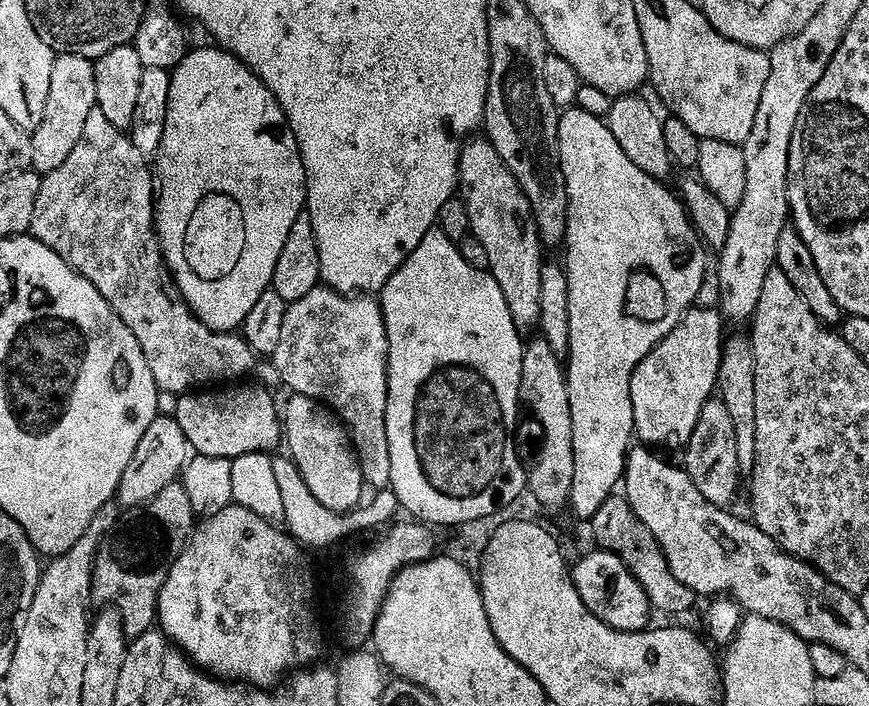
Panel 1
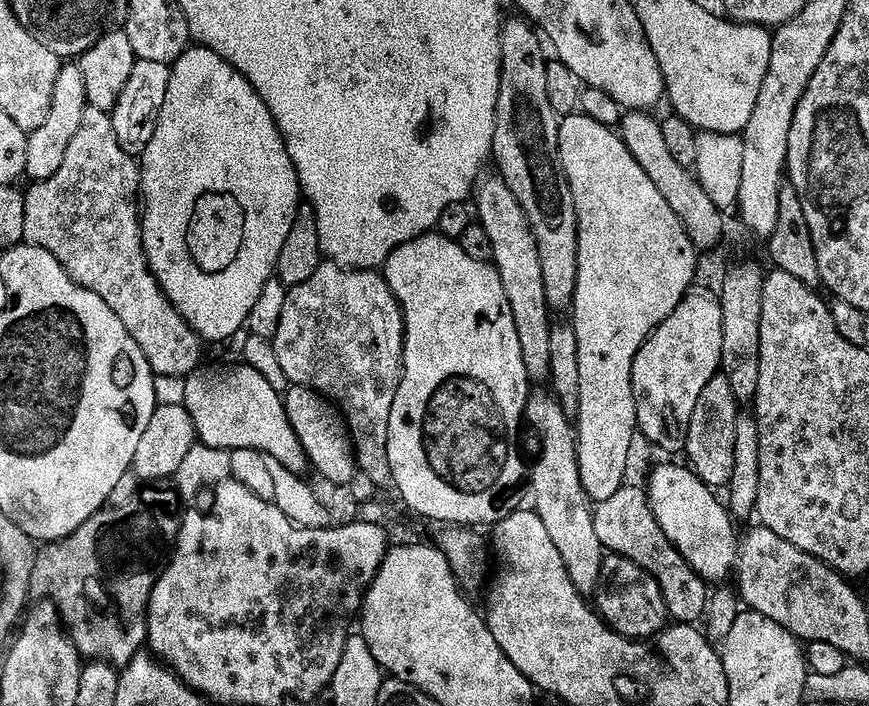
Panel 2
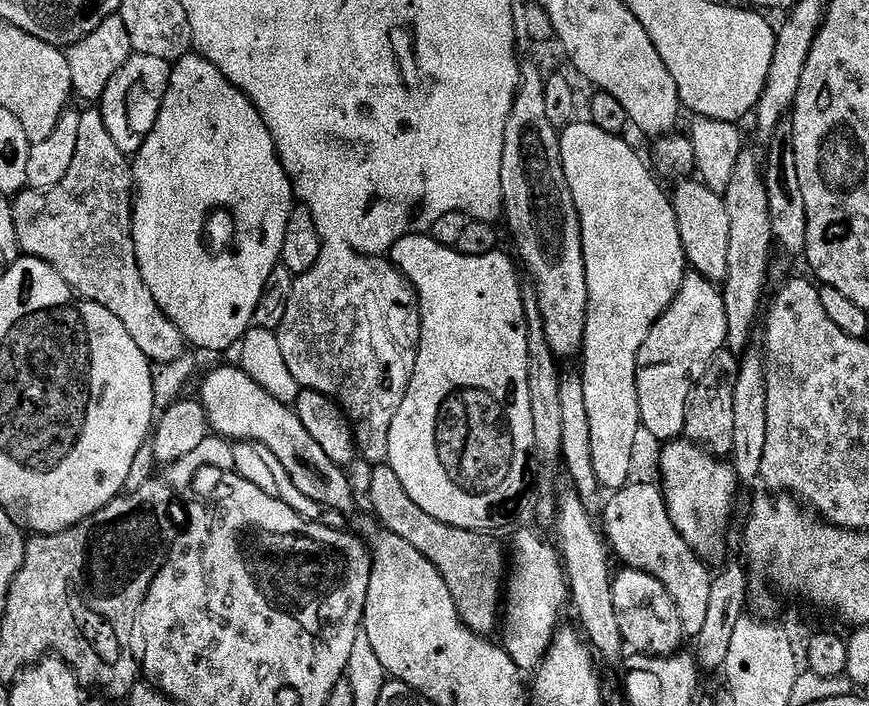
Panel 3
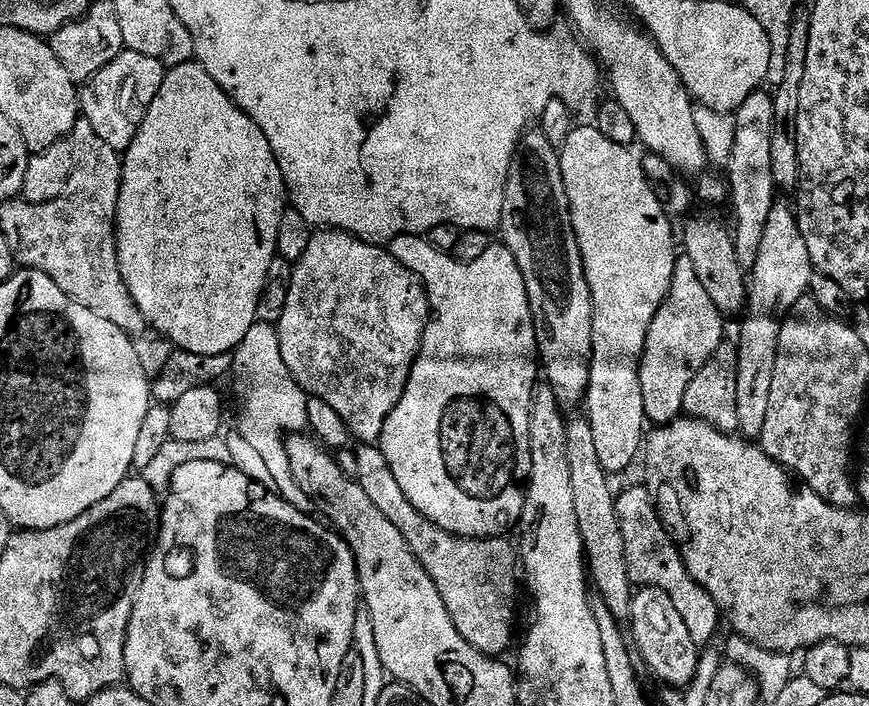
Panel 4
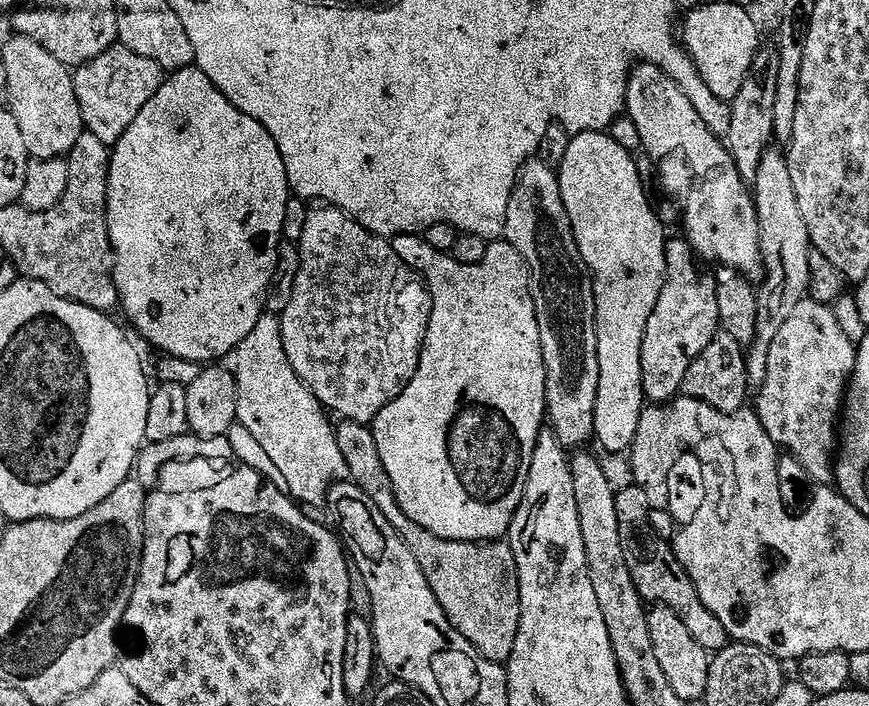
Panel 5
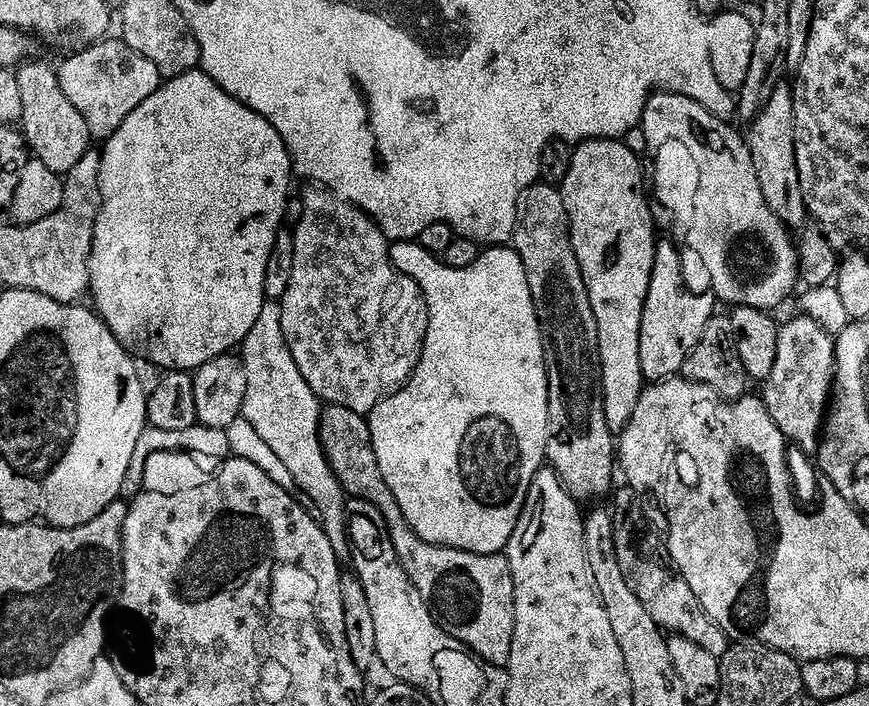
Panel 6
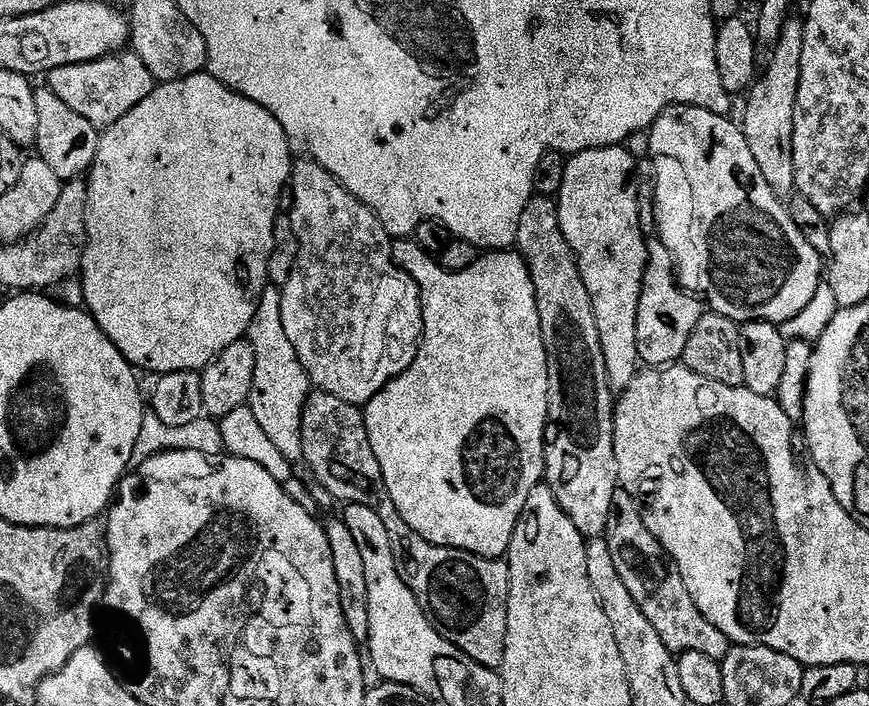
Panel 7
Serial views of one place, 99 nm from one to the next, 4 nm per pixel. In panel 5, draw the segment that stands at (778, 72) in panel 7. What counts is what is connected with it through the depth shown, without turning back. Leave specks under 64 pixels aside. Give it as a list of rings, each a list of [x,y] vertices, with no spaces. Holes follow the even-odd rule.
[[[770,146],[762,154],[761,164],[754,177],[754,199],[758,214],[760,249],[764,259],[762,279],[758,284],[758,318],[756,339],[747,349],[748,383],[759,386],[766,378],[766,362],[770,362],[770,342],[782,330],[782,322],[790,318],[794,306],[808,296],[810,286],[810,254],[813,252],[812,239],[806,230],[806,218],[798,208],[798,194],[794,192],[794,178],[790,178],[787,155],[776,146]]]

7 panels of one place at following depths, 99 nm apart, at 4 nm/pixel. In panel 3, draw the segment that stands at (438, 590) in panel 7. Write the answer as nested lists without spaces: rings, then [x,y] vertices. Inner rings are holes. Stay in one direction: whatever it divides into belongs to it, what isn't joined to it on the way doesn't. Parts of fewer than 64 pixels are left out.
[[[388,463],[375,465],[366,500],[372,503],[375,519],[383,527],[398,534],[398,538],[406,538],[406,542],[442,574],[442,582],[446,582],[446,590],[450,590],[450,598],[454,598],[462,623],[477,636],[491,637],[491,632],[495,628],[497,631],[502,624],[502,597],[506,591],[505,545],[503,548],[495,540],[497,537],[487,532],[462,530],[438,522],[438,518],[430,518],[430,514],[406,494],[398,474],[394,474]]]

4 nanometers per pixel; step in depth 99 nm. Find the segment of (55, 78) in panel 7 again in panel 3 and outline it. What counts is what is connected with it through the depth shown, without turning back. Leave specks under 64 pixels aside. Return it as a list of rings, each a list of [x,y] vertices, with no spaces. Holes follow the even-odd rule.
[[[133,54],[110,78],[98,101],[98,111],[102,122],[106,124],[106,130],[110,130],[110,138],[114,138],[114,146],[118,146],[124,156],[135,157],[150,130],[154,130],[154,122],[158,118],[171,73],[169,61]]]

